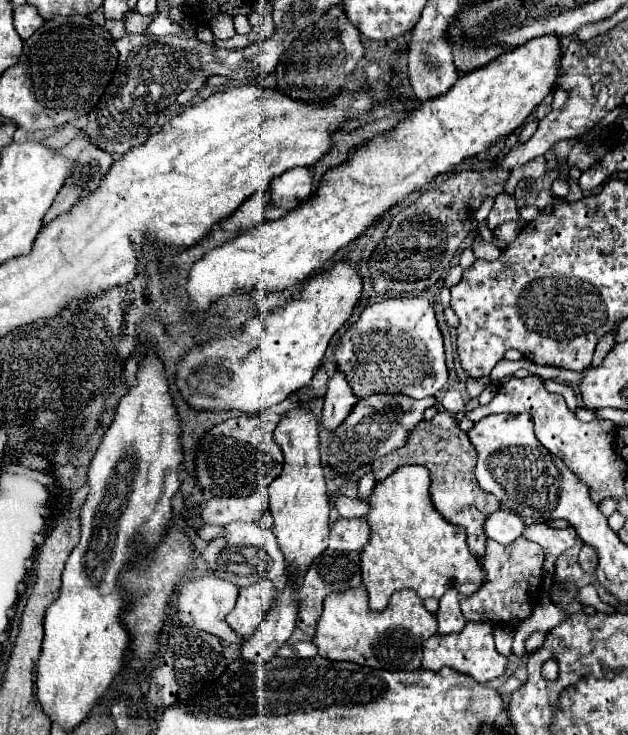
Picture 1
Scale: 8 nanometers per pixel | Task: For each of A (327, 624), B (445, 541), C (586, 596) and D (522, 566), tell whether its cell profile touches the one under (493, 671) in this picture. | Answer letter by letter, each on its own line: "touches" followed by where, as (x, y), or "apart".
A: touches (422, 650)
B: apart
C: apart
D: touches (481, 621)

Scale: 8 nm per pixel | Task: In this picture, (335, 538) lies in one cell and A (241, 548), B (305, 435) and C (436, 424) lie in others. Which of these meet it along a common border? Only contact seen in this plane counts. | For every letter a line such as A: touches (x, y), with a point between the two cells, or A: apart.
A: apart
B: touches (327, 537)
C: apart

